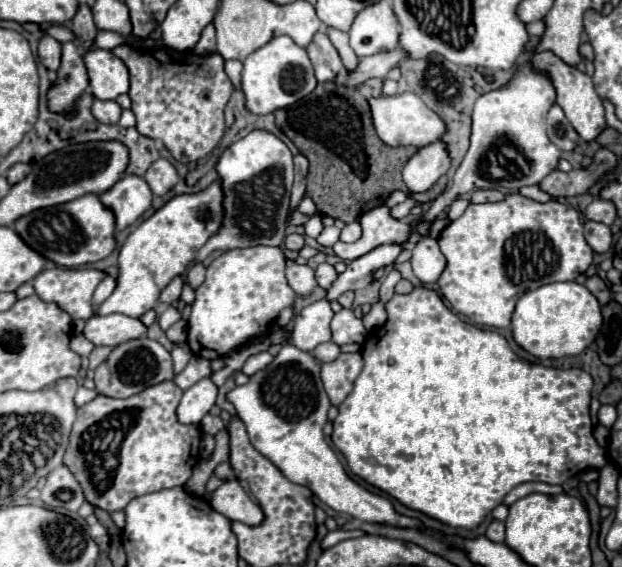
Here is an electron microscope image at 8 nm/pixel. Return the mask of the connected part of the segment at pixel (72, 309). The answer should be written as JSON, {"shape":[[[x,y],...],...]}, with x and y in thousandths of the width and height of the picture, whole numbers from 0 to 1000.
{"shape":[[[72,474],[53,492],[56,517],[76,531],[95,538],[117,563],[140,566],[150,556],[150,513],[169,481],[156,474]]]}

